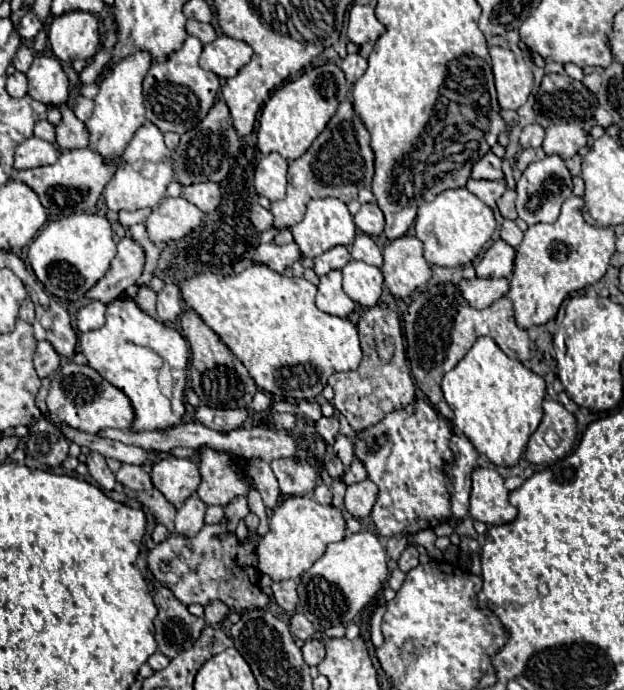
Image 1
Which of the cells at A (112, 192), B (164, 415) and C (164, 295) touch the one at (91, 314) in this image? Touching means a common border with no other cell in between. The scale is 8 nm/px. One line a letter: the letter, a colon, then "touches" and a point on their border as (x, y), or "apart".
A: apart
B: touches (98, 327)
C: apart

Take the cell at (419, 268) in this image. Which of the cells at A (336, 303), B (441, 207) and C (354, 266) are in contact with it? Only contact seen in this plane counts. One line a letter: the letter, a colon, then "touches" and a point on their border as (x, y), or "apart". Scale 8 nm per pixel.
A: apart
B: touches (422, 248)
C: touches (382, 278)

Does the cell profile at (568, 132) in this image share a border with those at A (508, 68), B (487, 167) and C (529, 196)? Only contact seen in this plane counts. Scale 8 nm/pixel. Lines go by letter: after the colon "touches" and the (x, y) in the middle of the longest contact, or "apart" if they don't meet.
A: apart
B: apart
C: touches (557, 155)

